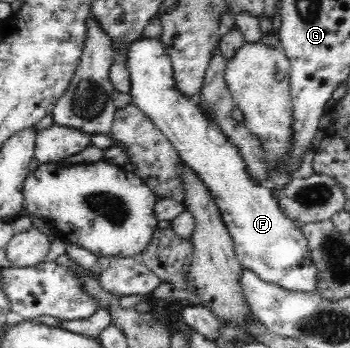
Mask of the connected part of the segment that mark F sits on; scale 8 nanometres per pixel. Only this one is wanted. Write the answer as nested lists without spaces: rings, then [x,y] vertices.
[[[141,36],[138,39],[131,42],[130,46],[126,49],[126,59],[124,62],[126,69],[128,69],[128,78],[130,81],[130,96],[131,102],[140,109],[140,112],[144,113],[144,116],[148,117],[155,125],[158,127],[158,130],[161,130],[164,133],[164,136],[172,144],[172,147],[175,148],[179,158],[184,162],[184,164],[190,166],[190,169],[200,177],[200,181],[204,182],[204,185],[208,187],[208,190],[212,192],[212,197],[216,201],[216,205],[220,208],[220,213],[222,213],[222,219],[224,220],[224,225],[228,228],[228,231],[231,234],[233,240],[233,247],[235,248],[235,255],[240,261],[240,264],[243,268],[251,268],[252,272],[260,277],[260,279],[267,281],[269,284],[280,286],[284,290],[290,292],[302,292],[302,293],[316,293],[318,288],[319,274],[316,265],[313,263],[312,257],[310,256],[308,239],[304,236],[304,233],[298,228],[294,227],[294,224],[280,211],[279,205],[276,204],[276,201],[271,196],[270,187],[261,186],[260,184],[253,184],[249,180],[248,174],[246,173],[246,165],[244,165],[244,160],[238,155],[236,146],[233,146],[228,138],[225,137],[225,134],[222,132],[222,129],[217,125],[217,123],[210,123],[202,111],[198,109],[198,105],[192,103],[191,99],[182,98],[182,95],[178,93],[176,85],[172,85],[172,65],[170,62],[170,57],[166,52],[166,47],[163,45],[163,42],[159,38],[154,37],[144,37]]]

